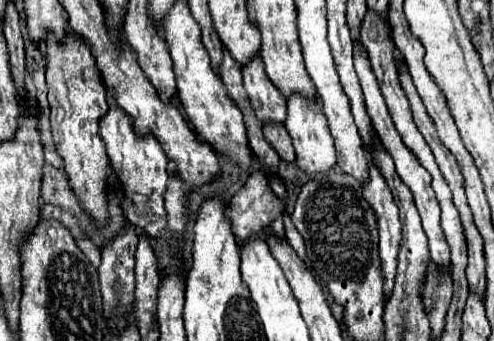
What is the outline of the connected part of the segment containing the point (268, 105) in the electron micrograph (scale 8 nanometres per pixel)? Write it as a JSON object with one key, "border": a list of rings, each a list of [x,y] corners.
{"border":[[[256,56],[246,68],[242,68],[242,78],[244,78],[244,90],[248,94],[248,100],[252,104],[252,110],[256,118],[266,124],[266,122],[276,122],[284,124],[286,120],[286,98],[274,88],[262,68],[260,56]]]}

